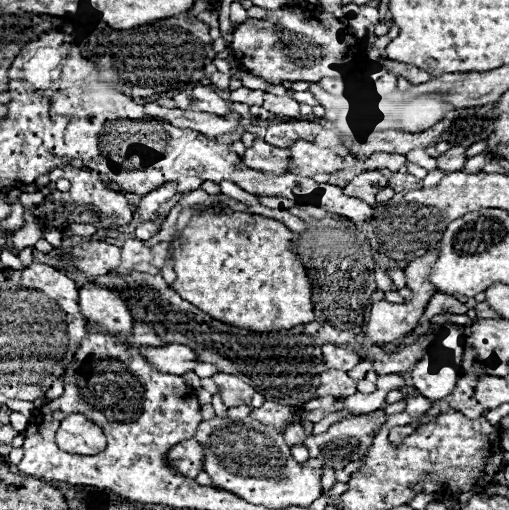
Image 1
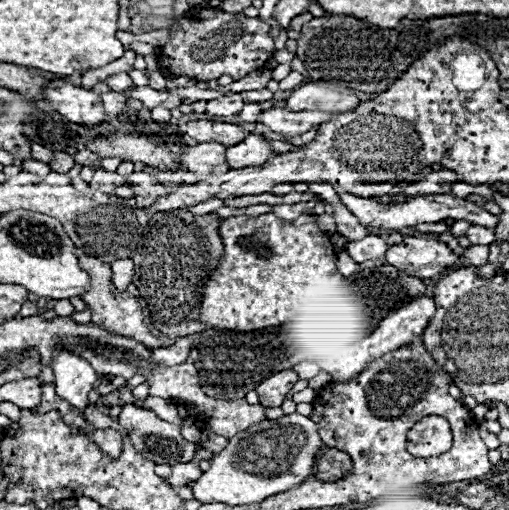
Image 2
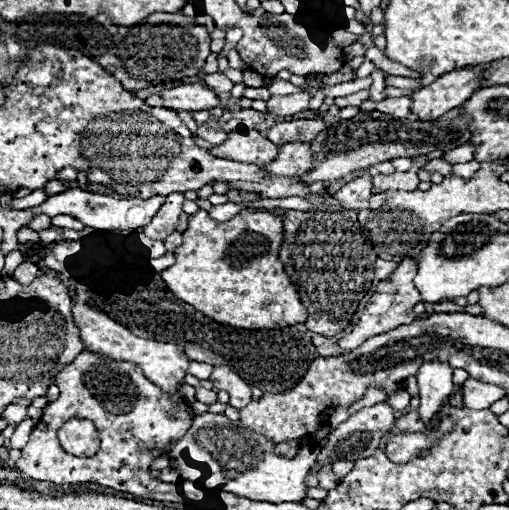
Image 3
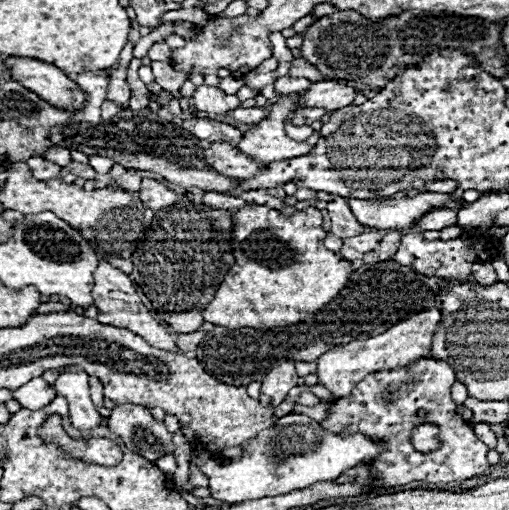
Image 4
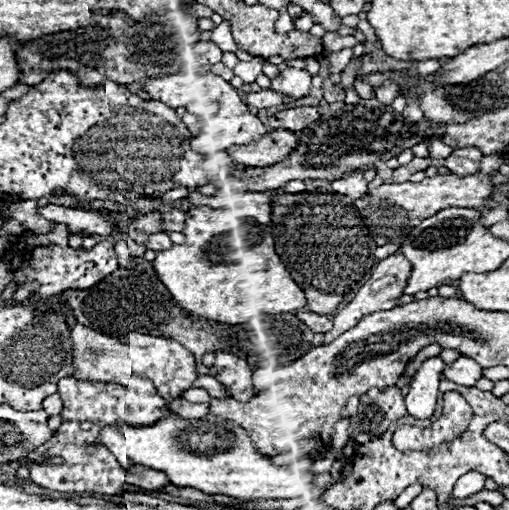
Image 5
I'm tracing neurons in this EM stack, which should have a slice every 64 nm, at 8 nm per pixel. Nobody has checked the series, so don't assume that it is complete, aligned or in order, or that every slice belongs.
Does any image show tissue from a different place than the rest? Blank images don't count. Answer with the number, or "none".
none

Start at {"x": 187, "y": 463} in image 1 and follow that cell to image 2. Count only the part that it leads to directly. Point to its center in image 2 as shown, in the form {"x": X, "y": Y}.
{"x": 333, "y": 464}

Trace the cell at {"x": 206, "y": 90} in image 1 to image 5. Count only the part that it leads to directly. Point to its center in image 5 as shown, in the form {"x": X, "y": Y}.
{"x": 174, "y": 90}

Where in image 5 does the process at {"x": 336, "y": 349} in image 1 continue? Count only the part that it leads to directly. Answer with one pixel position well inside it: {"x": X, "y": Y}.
{"x": 320, "y": 324}

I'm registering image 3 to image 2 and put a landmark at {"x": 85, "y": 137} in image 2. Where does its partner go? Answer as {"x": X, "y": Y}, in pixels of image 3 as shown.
{"x": 423, "y": 137}

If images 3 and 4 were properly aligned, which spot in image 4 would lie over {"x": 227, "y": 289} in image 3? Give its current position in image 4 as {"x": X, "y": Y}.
{"x": 281, "y": 289}

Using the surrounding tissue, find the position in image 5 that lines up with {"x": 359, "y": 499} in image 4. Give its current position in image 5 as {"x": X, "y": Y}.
{"x": 152, "y": 499}

